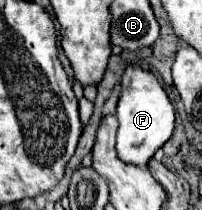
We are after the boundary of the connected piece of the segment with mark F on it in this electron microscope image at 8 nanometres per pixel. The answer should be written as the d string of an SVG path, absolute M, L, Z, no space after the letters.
M131 65L125 69L121 79L121 97L117 103L117 151L125 163L147 167L149 159L161 149L173 133L175 125L175 109L159 85L157 77L151 71L143 71L139 65Z

